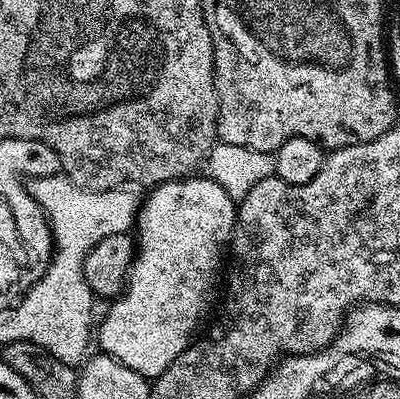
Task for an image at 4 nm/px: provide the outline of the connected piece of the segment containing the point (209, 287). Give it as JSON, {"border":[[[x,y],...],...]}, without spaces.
{"border":[[[182,178],[180,180],[168,180],[165,184],[158,184],[152,189],[153,192],[149,197],[144,197],[143,203],[140,205],[137,219],[135,221],[135,251],[133,254],[132,264],[129,266],[128,275],[125,277],[124,285],[119,295],[110,303],[109,313],[105,317],[100,317],[99,323],[95,328],[95,340],[101,343],[100,351],[106,356],[115,358],[119,362],[123,362],[123,366],[127,366],[131,370],[135,370],[140,376],[146,378],[155,378],[159,374],[163,374],[163,370],[167,370],[167,366],[171,366],[171,362],[175,362],[175,358],[179,358],[179,354],[183,354],[183,350],[187,350],[190,344],[194,343],[195,337],[198,335],[197,327],[205,320],[205,315],[213,308],[213,299],[218,299],[219,284],[217,288],[217,275],[222,275],[223,260],[221,264],[221,255],[226,255],[227,245],[230,243],[233,235],[233,223],[237,217],[237,209],[235,201],[229,197],[227,190],[223,190],[223,186],[219,186],[215,181],[208,178],[202,180],[193,180],[194,178]]]}

